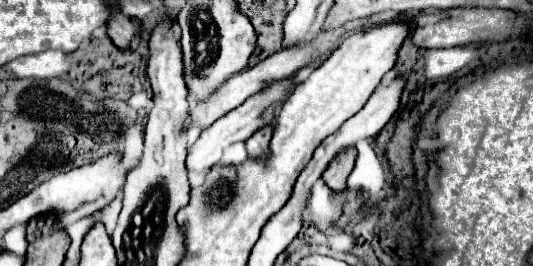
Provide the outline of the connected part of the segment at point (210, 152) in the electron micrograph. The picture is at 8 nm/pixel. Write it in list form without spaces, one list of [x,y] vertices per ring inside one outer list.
[[[285,80],[283,84],[275,84],[275,88],[269,88],[267,92],[245,100],[245,104],[241,104],[239,108],[227,112],[225,116],[221,116],[219,120],[215,120],[213,126],[205,128],[205,130],[201,132],[199,140],[197,140],[193,146],[189,146],[187,162],[185,162],[185,164],[187,164],[187,172],[205,172],[205,170],[209,170],[211,166],[215,166],[215,164],[221,160],[225,148],[229,148],[229,146],[235,144],[235,142],[247,140],[247,136],[251,136],[251,132],[255,132],[255,128],[259,128],[259,124],[267,124],[267,120],[265,120],[265,116],[267,116],[265,110],[269,110],[269,114],[273,114],[275,106],[279,106],[279,104],[283,102],[283,98],[287,96],[289,84],[291,84],[291,80]]]

